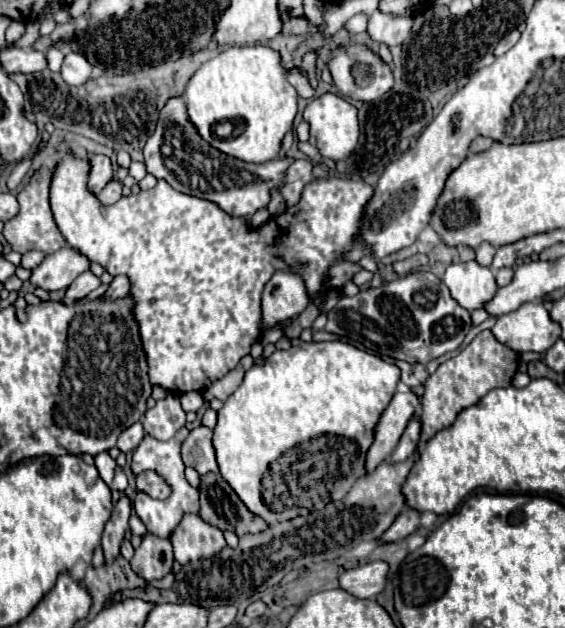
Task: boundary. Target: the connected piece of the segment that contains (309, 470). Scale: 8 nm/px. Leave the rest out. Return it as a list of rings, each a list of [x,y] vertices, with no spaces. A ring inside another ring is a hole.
[[[329,341],[329,343],[299,343],[287,351],[277,349],[271,357],[265,359],[265,363],[261,365],[253,365],[247,373],[243,383],[237,387],[237,391],[233,395],[229,395],[229,399],[225,401],[225,405],[219,409],[219,419],[217,425],[213,429],[213,447],[215,447],[215,455],[217,455],[217,465],[219,471],[223,475],[223,479],[231,485],[231,489],[239,495],[239,499],[245,503],[245,507],[259,515],[263,521],[267,521],[269,525],[279,523],[279,521],[287,521],[293,519],[297,515],[309,515],[311,511],[321,511],[329,501],[343,497],[359,477],[363,477],[365,469],[365,453],[373,441],[373,427],[379,421],[383,409],[389,405],[395,387],[399,381],[399,369],[397,365],[391,365],[371,353],[359,351],[357,347],[343,343],[343,341]]]

